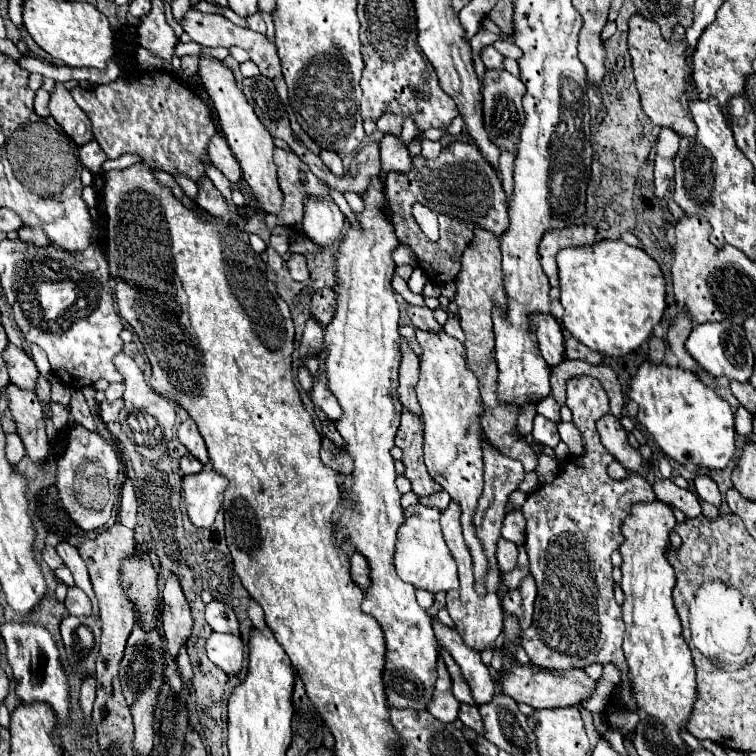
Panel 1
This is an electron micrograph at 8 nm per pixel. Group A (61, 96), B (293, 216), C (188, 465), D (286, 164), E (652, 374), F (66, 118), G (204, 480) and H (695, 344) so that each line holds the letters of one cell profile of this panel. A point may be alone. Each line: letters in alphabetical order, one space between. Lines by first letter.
A F
B D
C
E
G
H

